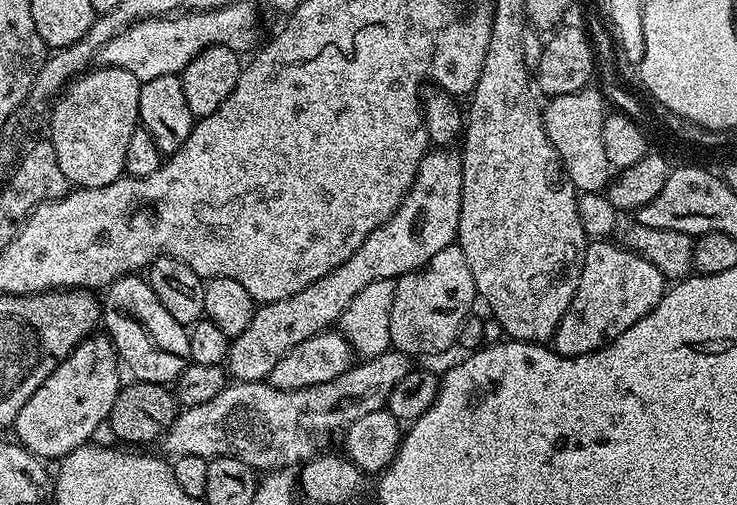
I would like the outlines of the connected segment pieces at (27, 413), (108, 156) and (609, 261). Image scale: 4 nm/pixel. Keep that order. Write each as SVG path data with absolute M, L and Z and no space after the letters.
M93 334L85 338L52 371L50 378L46 378L46 382L42 382L42 386L30 394L26 406L18 410L14 425L15 439L28 452L33 452L45 462L59 461L76 448L89 443L100 424L102 428L107 421L118 398L122 387L119 371L116 349L107 335Z
M96 66L76 76L60 92L58 99L51 105L52 121L48 128L52 131L50 139L54 154L58 154L58 166L62 166L62 174L66 174L69 185L76 188L101 188L110 186L110 182L125 175L126 146L130 142L130 134L134 134L140 124L138 94L141 83L141 80L134 78L134 74L130 74L130 70Z
M602 239L585 247L578 290L556 327L554 347L559 356L585 356L606 348L618 334L626 334L634 322L650 314L664 297L666 277L654 262L646 262L644 256L619 243L608 243L612 242Z

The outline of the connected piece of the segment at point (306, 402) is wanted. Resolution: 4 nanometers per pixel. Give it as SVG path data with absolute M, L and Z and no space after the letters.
M395 350L360 363L330 382L302 390L278 390L267 382L229 383L218 398L210 398L202 406L184 408L162 437L162 445L172 458L201 456L209 461L215 456L233 456L257 470L284 470L298 460L307 461L313 455L312 436L335 428L347 429L358 418L381 411L387 405L390 390L414 368L405 352Z

